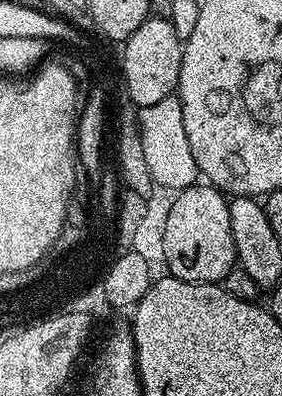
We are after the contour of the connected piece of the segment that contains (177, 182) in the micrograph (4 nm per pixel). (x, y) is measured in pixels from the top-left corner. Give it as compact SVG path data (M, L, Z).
M178 95L161 98L161 102L153 102L153 106L138 109L137 123L152 185L172 188L172 193L178 194L200 179L193 150L189 150L189 137L185 134L185 114L181 114Z

